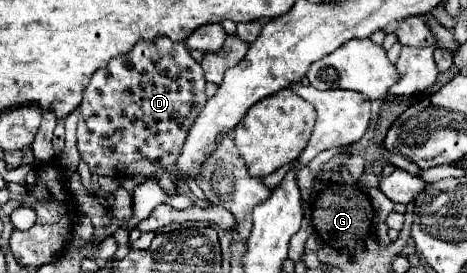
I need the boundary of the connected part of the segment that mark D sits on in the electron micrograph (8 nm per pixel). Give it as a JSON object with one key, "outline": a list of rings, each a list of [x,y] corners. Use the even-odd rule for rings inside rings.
{"outline":[[[157,38],[157,42],[139,42],[129,50],[129,54],[113,58],[105,68],[93,74],[89,86],[83,92],[79,106],[79,126],[77,126],[77,148],[81,160],[97,176],[127,178],[133,174],[153,176],[167,170],[177,162],[177,150],[185,142],[185,134],[197,114],[207,102],[205,78],[201,74],[201,64],[195,62],[183,42],[169,42],[169,38]]]}

